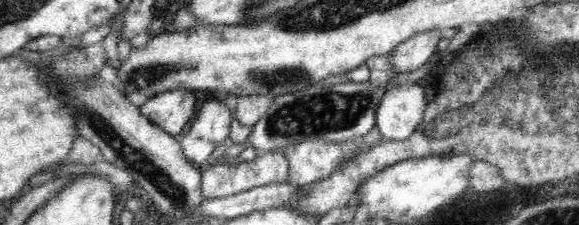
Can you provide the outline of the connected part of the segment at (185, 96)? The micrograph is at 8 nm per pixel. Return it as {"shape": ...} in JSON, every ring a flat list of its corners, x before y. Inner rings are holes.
{"shape":[[191,89,157,93,140,106,142,114,171,137,179,139,183,128,193,120,197,98]]}

